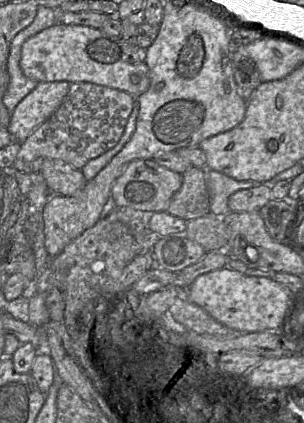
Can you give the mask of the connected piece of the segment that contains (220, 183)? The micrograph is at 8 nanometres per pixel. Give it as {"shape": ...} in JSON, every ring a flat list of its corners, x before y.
{"shape":[[207,169,205,180,209,192,210,213,213,215,226,215,230,212,228,199,236,191,259,187,257,181,238,181,211,169]]}

